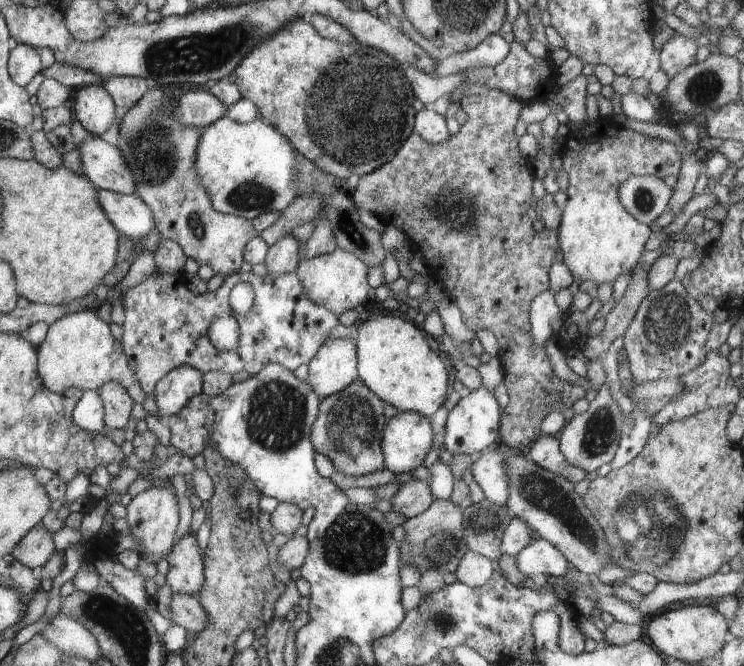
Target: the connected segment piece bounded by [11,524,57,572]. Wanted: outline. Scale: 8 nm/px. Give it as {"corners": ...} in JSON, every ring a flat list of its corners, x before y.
{"corners":[[42,524,34,526,11,555,17,562,37,572,57,553,53,533]]}

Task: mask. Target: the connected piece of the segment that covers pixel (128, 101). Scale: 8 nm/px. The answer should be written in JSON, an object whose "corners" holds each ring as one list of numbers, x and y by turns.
{"corners":[[125,75,114,76,106,79,102,85,112,96,117,106,117,119,130,110,142,96,150,91,150,84,146,78,128,77]]}

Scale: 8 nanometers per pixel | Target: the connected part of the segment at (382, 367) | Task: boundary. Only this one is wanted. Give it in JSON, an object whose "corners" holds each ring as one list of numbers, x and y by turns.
{"corners":[[382,314,376,316,374,320,362,317,357,322,355,328,357,340,357,374,358,379,366,384,373,394,378,398,384,399,386,405,392,405,398,411,409,411,426,417,431,417,444,402,448,396,448,370,442,362,442,358,438,354,434,354,428,348,426,336,420,328,416,328,416,324,410,324,411,317,405,320,398,316,390,316,390,314]]}

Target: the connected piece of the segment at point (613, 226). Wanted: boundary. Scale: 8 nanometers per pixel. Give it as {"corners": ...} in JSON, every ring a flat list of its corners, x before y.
{"corners":[[580,75,564,84,556,101,562,106,568,123,573,125,562,142,558,154,569,186,566,204,562,206,560,238,562,261,578,282,594,282,596,286,614,283,622,274,632,273,650,236,650,228,636,218,621,203,620,187,634,175,655,175,660,179,681,173,683,160,672,142,642,135,612,120,599,116,590,120,586,113,587,77]]}

